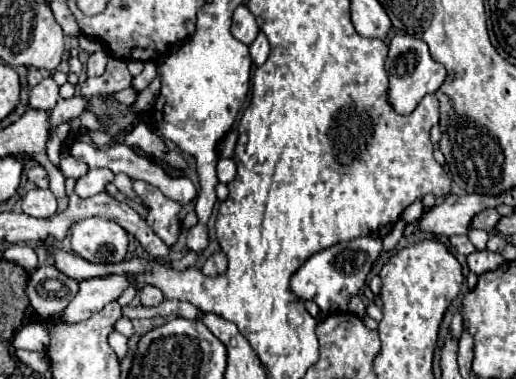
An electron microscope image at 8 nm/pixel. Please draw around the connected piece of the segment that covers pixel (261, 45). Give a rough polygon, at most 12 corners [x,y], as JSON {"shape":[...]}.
{"shape":[[260,31],[250,45],[250,55],[256,65],[268,59],[270,45],[266,35]]}

